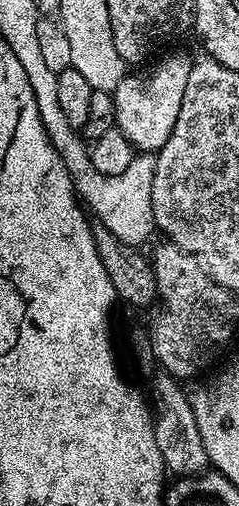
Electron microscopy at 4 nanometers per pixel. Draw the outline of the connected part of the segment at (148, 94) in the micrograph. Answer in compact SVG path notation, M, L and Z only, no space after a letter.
M169 54L166 58L160 58L161 57L158 57L156 61L148 67L150 70L147 71L146 74L137 74L141 72L126 73L125 79L117 85L116 90L112 91L113 99L115 100L115 112L117 113L116 129L121 130L123 136L127 136L127 140L133 145L134 151L137 152L156 152L163 148L163 144L167 144L167 136L171 136L171 128L175 128L175 120L179 120L179 104L183 104L183 92L187 89L187 76L191 76L191 68L194 64L194 59L192 57L188 58L185 54Z

